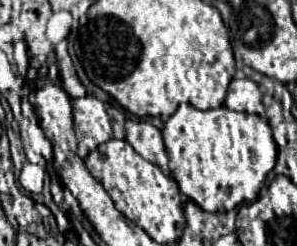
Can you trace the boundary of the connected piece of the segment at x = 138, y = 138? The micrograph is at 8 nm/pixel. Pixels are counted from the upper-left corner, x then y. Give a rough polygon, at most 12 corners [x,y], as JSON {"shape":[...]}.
{"shape":[[126,121],[126,141],[158,165],[168,157],[160,129],[146,121]]}

